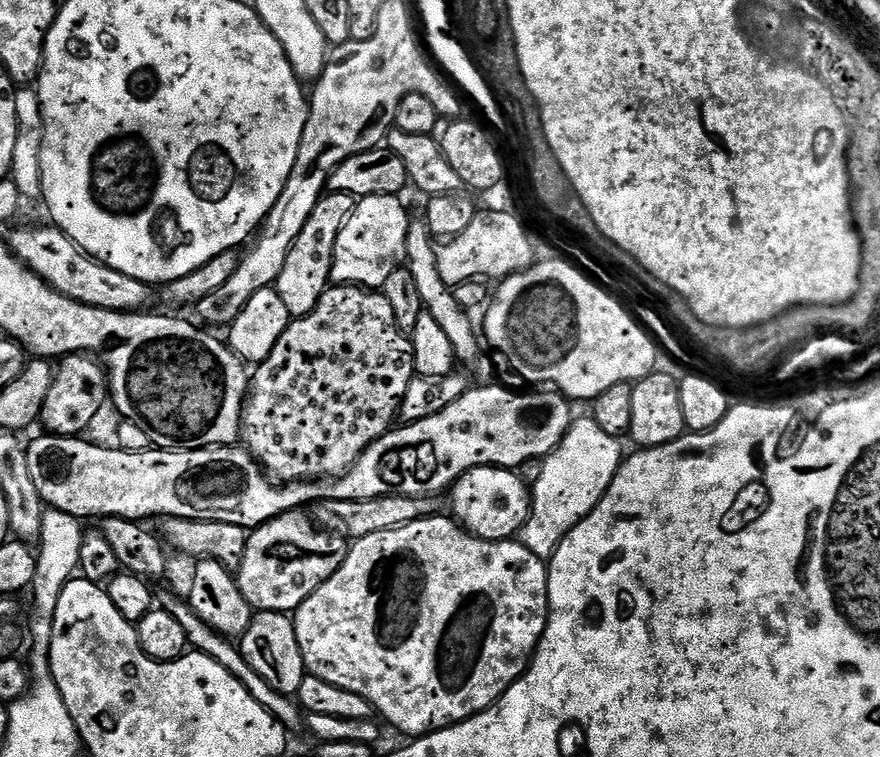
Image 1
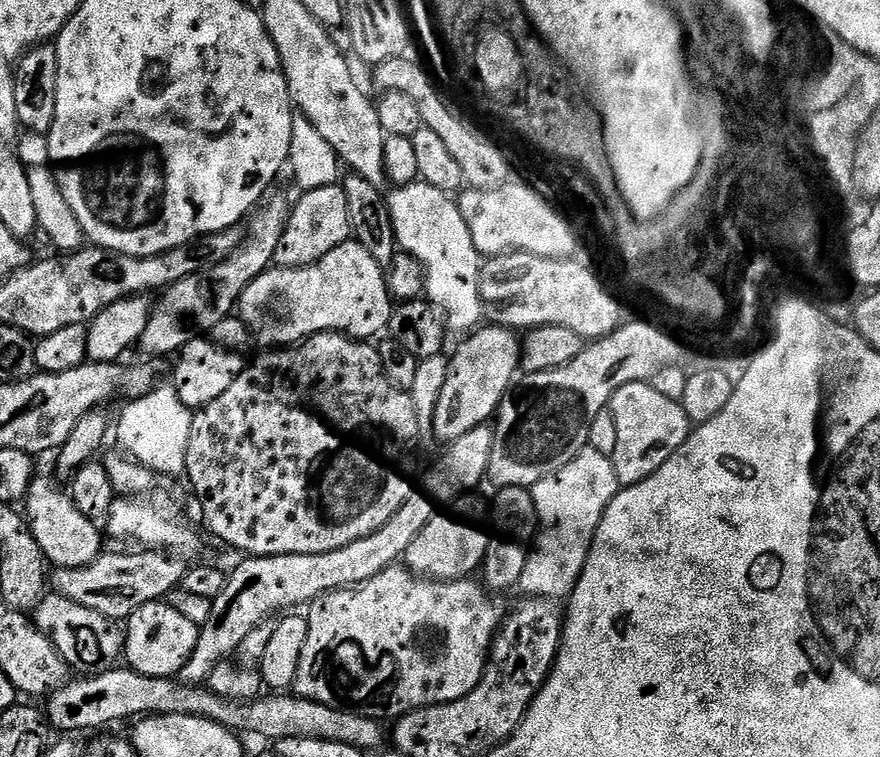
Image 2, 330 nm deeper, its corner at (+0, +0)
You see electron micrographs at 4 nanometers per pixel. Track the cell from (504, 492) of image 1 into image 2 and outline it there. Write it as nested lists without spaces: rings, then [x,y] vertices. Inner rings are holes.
[[[436,515],[426,522],[422,534],[410,542],[402,557],[409,572],[429,580],[462,580],[481,567],[487,552],[489,533],[472,516]]]

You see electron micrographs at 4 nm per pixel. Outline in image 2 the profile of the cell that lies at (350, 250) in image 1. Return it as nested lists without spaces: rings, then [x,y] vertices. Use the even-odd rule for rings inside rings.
[[[350,238],[342,246],[330,250],[330,254],[326,254],[326,258],[322,258],[317,264],[305,268],[273,266],[258,278],[254,278],[254,282],[250,282],[250,286],[246,286],[240,296],[238,318],[243,322],[249,337],[255,343],[257,340],[261,344],[261,349],[279,350],[295,346],[301,340],[309,340],[319,332],[342,332],[345,336],[363,341],[379,337],[387,329],[393,307],[394,301],[388,294],[385,269],[378,262],[374,262],[366,246]]]

